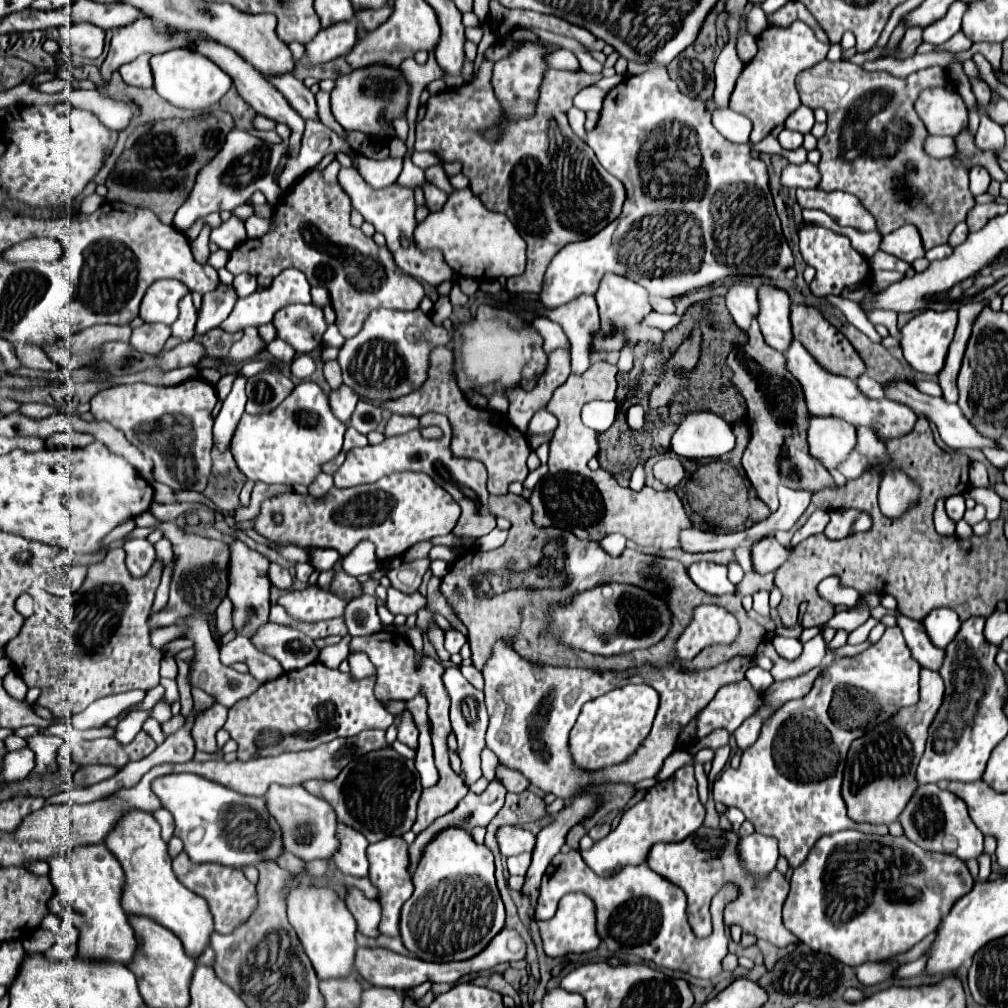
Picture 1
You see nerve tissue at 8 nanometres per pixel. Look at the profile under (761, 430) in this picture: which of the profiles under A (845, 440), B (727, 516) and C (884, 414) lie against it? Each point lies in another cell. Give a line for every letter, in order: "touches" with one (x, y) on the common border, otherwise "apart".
A: touches (809, 447)
B: touches (744, 470)
C: touches (799, 383)

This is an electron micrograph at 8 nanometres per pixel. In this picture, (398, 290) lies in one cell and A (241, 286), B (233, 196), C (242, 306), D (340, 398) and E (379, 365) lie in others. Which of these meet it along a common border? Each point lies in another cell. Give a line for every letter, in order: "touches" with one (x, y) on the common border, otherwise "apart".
A: touches (251, 275)
B: touches (280, 200)
C: touches (286, 269)
D: apart
E: touches (375, 310)

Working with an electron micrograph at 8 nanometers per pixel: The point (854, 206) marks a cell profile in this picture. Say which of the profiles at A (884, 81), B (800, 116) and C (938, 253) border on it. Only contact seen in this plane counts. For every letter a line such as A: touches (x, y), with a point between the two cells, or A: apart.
A: touches (856, 198)
B: apart
C: apart

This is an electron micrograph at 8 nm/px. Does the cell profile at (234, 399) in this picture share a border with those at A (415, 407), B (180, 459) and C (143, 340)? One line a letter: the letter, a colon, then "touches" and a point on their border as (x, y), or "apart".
A: apart
B: touches (212, 435)
C: apart

